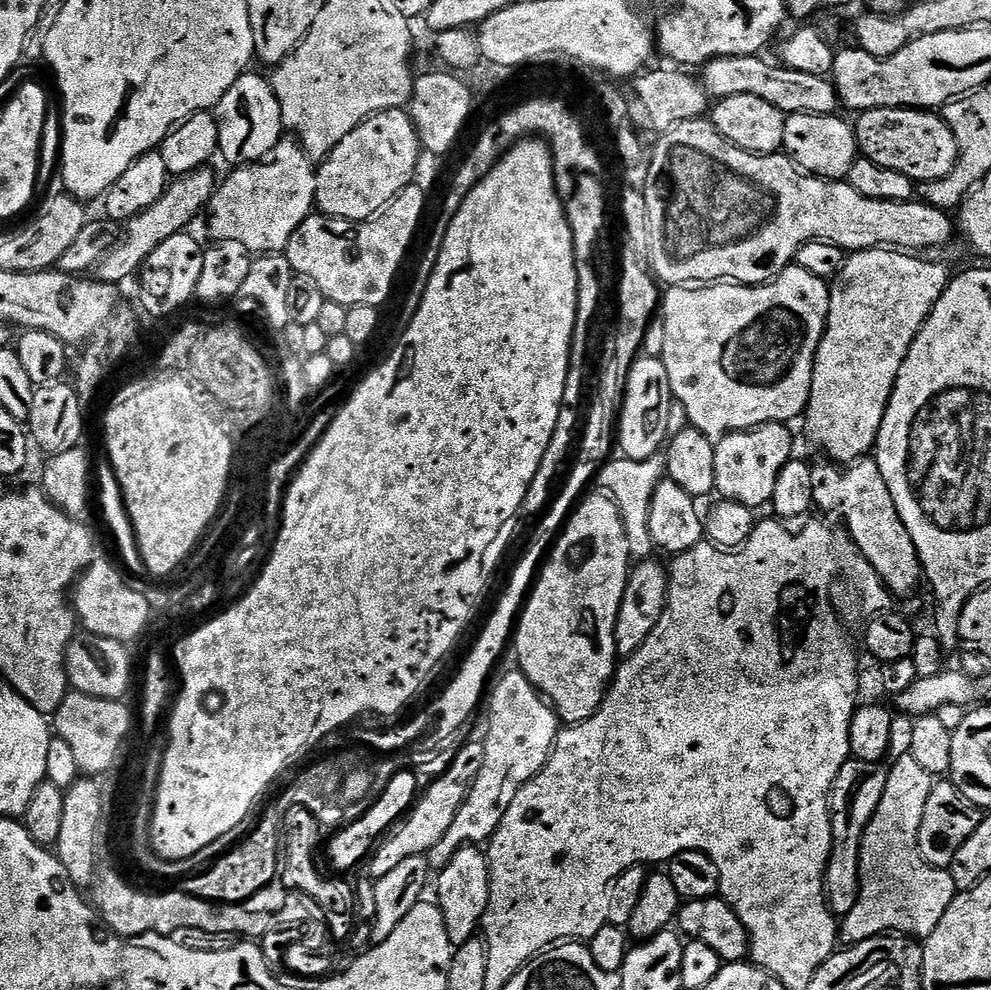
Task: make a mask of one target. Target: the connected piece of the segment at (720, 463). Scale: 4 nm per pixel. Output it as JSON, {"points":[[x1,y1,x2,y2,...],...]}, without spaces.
{"points":[[763,424,757,428,751,428,749,432,732,432,728,436,719,437,715,441,714,450,714,482,715,491,725,500,742,502,742,506,753,510,767,505,774,494,774,486,778,486,778,474,793,459,792,432,788,424]]}

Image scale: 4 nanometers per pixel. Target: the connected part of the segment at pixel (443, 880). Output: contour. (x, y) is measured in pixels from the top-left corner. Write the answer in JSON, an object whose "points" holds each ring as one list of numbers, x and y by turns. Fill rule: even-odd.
{"points":[[480,846,460,848,454,858,444,868,439,869,440,885,436,892,446,922,446,934,454,946,465,944,481,931,484,915,490,902,490,870,485,849]]}

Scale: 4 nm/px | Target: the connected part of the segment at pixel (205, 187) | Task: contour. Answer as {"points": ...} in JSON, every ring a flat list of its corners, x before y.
{"points":[[205,166,184,176,175,177,158,202,149,210,136,215,134,219,125,223,126,232,105,252,96,267,97,279,105,283,119,284,127,277,135,275,154,249,178,232,185,231,192,220,192,204,206,206,218,186,211,167]]}

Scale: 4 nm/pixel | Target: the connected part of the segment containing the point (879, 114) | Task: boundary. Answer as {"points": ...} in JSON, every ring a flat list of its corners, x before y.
{"points":[[875,108,854,120,856,146,863,159,886,170,898,170,913,182,937,180,954,170,960,147,943,115,919,108]]}

